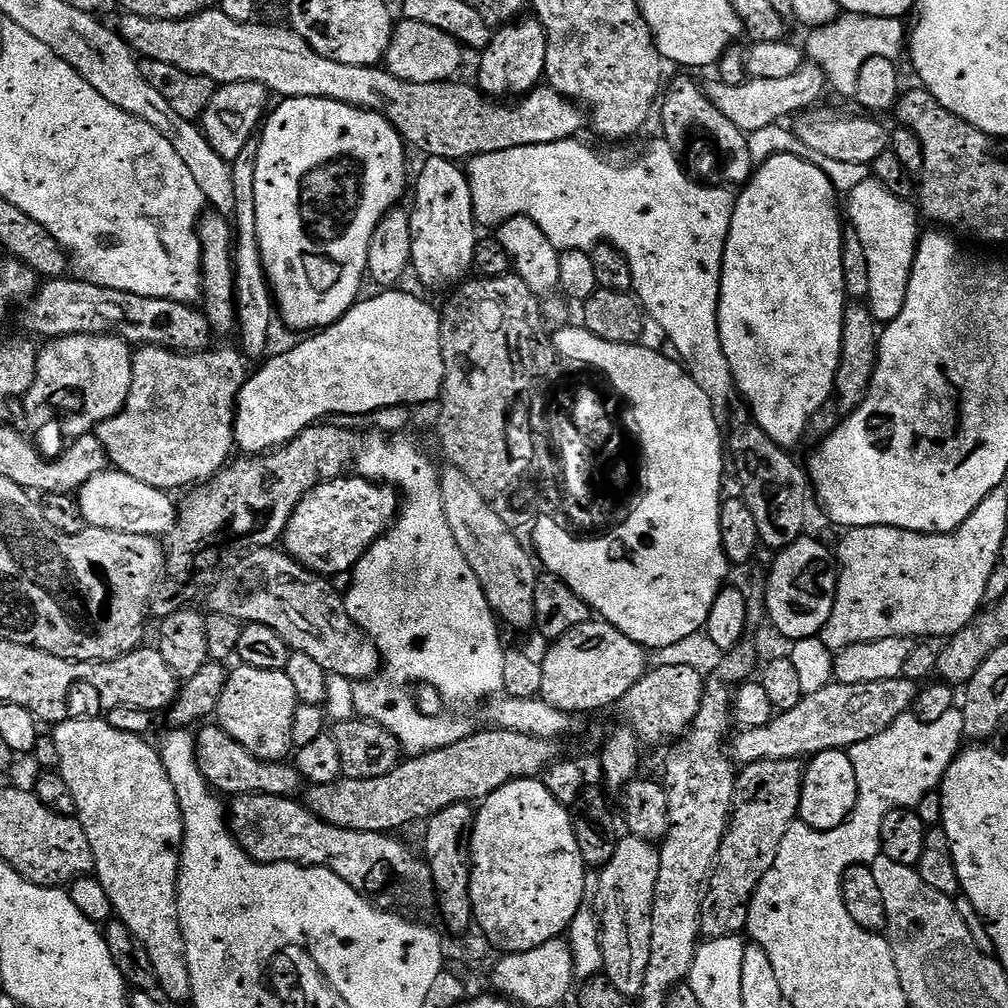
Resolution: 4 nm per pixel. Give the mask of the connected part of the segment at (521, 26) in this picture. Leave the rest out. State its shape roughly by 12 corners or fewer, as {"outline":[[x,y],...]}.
{"outline":[[535,18],[501,28],[480,56],[489,98],[523,98],[545,79]]}

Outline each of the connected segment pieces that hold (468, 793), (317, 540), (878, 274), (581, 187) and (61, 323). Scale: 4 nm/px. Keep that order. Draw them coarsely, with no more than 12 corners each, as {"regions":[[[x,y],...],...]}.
{"regions":[[[493,727],[382,778],[317,784],[342,830],[399,833],[539,777],[557,745]],[[355,474],[294,510],[283,551],[347,577],[396,523],[395,487]],[[875,178],[846,196],[870,266],[869,311],[904,312],[921,217]],[[654,141],[474,156],[477,225],[541,298],[613,244],[636,299],[731,424],[719,326],[729,189]],[[52,278],[21,307],[46,338],[209,351],[199,307]]]}

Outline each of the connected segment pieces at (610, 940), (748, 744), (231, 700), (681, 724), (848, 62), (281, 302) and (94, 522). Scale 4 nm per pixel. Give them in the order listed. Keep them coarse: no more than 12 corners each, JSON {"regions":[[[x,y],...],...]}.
{"regions":[[[628,834],[602,868],[606,979],[639,997],[660,873],[653,841]],[[914,680],[828,684],[735,733],[737,765],[849,750],[915,705]],[[231,669],[218,724],[258,759],[294,748],[287,671]],[[692,664],[645,672],[628,691],[641,737],[683,737],[706,695]],[[842,14],[807,33],[831,91],[856,96],[872,58],[899,61],[905,21]],[[284,98],[256,149],[275,307],[361,299],[409,149],[384,116]],[[115,470],[78,493],[89,528],[157,538],[177,501]]]}

